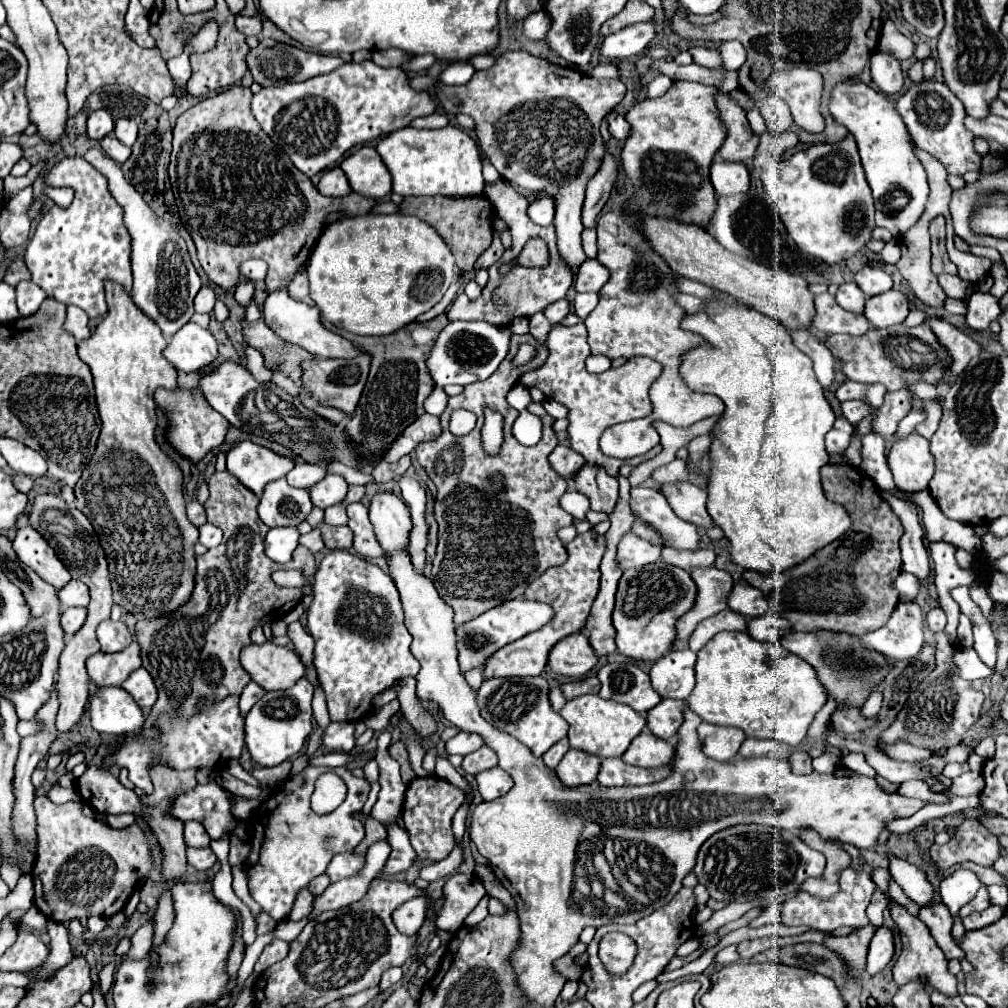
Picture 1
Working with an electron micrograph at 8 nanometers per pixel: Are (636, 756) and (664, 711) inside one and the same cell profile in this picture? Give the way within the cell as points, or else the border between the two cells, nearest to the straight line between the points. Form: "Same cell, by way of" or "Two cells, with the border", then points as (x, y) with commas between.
Two cells, with the border (646, 729), (649, 729), (655, 736), (658, 736), (663, 740), (675, 740)

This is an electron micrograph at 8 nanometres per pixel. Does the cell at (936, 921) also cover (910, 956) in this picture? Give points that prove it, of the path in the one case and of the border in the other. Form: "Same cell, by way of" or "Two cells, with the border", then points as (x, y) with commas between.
Two cells, with the border (918, 918), (927, 925), (937, 946), (941, 948), (948, 961)

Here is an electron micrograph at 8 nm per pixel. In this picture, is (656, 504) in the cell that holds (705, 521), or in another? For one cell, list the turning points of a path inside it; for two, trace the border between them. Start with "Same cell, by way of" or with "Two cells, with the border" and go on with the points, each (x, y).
Two cells, with the border (658, 486), (661, 494), (671, 505), (673, 512), (679, 518), (694, 524), (698, 531), (700, 531)

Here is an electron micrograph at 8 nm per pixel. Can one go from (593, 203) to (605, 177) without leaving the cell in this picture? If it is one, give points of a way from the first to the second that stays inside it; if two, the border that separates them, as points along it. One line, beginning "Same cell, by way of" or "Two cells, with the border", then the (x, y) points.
Same cell, by way of (594, 195)

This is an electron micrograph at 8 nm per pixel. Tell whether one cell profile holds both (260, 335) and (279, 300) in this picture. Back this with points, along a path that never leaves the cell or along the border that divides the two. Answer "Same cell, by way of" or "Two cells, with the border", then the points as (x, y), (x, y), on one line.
Two cells, with the border (262, 317), (266, 325), (280, 339), (283, 339), (283, 342), (286, 342), (288, 345), (298, 346), (314, 354), (314, 357)

